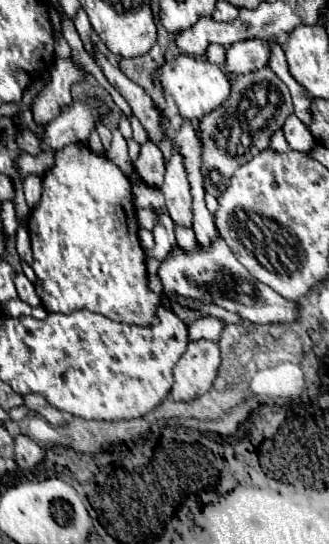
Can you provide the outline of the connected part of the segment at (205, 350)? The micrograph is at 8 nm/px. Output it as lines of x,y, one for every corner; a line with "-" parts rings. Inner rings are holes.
189,341
187,351
175,365
175,385
171,397
175,401
191,401
205,395
217,377
221,351
215,341

